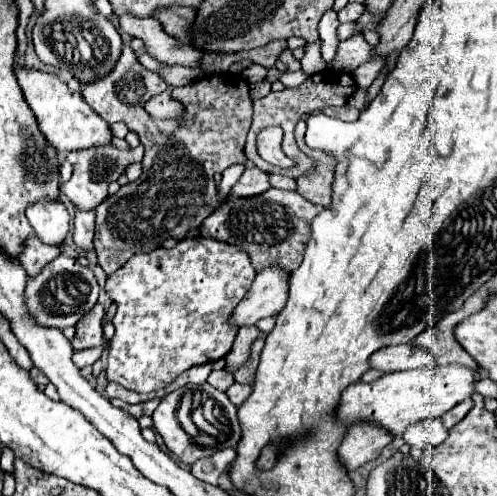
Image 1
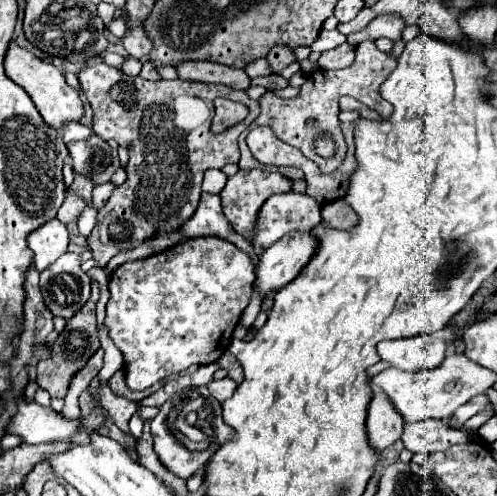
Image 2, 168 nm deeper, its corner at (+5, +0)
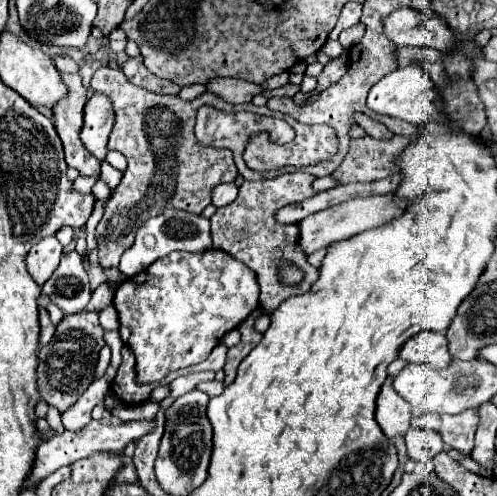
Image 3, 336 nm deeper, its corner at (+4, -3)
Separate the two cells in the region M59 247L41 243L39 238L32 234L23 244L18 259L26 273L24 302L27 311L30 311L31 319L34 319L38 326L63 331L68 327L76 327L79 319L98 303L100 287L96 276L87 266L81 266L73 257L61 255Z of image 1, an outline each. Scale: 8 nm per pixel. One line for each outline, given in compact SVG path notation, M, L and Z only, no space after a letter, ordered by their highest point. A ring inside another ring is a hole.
M34 234L27 238L18 255L19 262L21 262L21 266L25 269L26 275L36 275L48 262L52 262L52 259L61 255L59 247L41 243Z
M59 255L36 275L26 275L24 302L27 311L30 311L31 319L34 319L38 326L62 331L68 327L76 327L79 319L98 303L100 287L93 274L87 266L81 266L73 257Z

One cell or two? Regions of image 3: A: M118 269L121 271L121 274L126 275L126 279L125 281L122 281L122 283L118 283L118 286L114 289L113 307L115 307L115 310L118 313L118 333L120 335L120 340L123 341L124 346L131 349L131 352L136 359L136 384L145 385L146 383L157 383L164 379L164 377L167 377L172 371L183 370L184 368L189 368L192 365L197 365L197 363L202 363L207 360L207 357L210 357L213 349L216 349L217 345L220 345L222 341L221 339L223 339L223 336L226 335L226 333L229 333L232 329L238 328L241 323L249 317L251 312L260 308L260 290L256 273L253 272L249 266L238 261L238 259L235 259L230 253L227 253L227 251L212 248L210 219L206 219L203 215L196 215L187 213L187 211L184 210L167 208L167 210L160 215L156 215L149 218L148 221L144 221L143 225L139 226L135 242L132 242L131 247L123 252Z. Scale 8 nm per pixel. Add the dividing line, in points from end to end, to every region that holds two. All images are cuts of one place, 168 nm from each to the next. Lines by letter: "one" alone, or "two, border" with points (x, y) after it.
A: two, border (211, 248), (197, 252), (171, 251), (149, 264), (141, 272), (126, 278)

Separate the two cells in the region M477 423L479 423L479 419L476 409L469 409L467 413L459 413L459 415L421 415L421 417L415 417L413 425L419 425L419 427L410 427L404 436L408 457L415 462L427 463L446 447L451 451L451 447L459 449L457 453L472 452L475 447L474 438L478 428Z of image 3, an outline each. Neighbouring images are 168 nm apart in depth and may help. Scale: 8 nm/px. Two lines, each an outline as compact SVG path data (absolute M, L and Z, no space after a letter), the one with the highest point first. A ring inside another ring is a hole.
M469 409L459 415L421 415L413 419L413 425L439 432L447 449L459 449L457 453L472 452L477 430L478 411Z
M410 427L405 433L404 441L408 457L419 463L432 461L438 453L446 448L439 432L422 427Z

